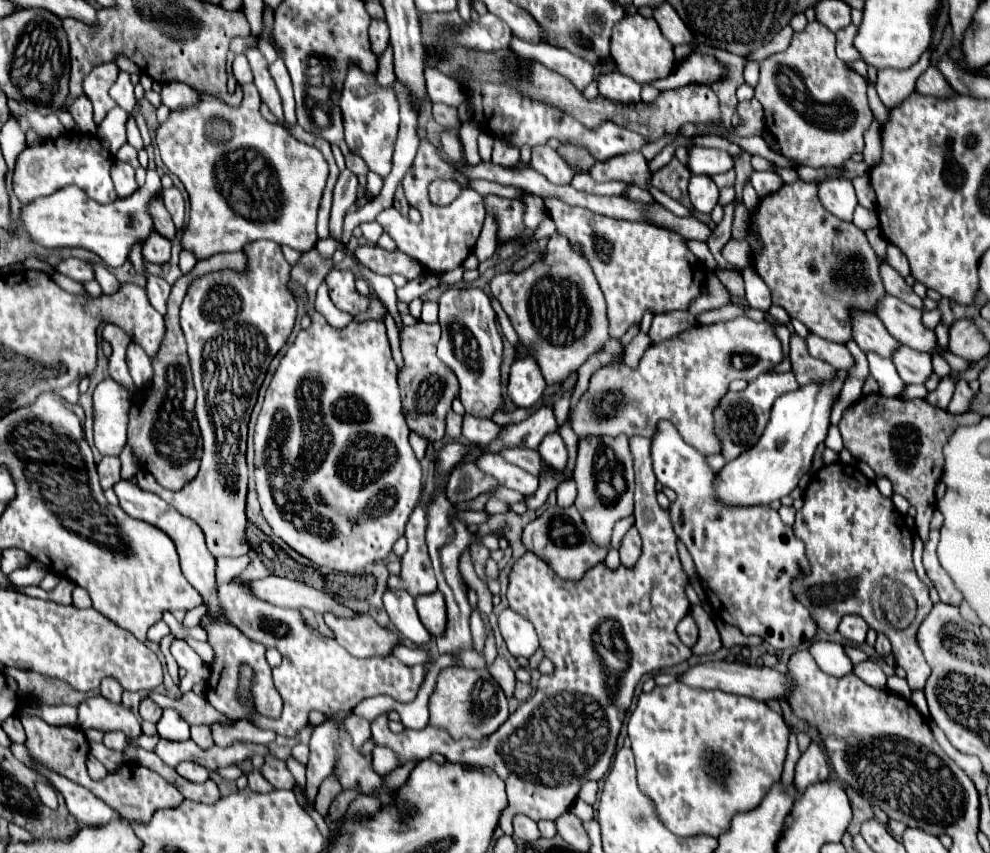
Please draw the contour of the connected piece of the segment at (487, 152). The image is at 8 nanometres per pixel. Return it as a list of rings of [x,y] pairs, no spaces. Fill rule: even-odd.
[[[480,134],[480,136],[478,136],[478,150],[480,150],[482,160],[484,160],[484,162],[490,162],[490,156],[492,156],[492,136]]]

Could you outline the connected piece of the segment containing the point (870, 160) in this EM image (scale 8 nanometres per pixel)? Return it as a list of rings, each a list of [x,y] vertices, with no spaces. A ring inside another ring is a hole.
[[[872,122],[870,128],[864,134],[866,146],[864,146],[864,162],[868,166],[874,166],[882,158],[881,127],[878,122]]]

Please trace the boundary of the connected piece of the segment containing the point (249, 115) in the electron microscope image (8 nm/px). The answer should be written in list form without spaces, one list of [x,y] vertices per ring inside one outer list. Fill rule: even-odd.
[[[244,84],[244,100],[236,108],[228,106],[226,102],[222,102],[222,98],[216,98],[214,94],[200,92],[200,102],[198,104],[186,106],[186,108],[180,108],[180,110],[172,110],[168,120],[164,124],[160,124],[158,130],[156,130],[156,144],[158,144],[158,150],[160,150],[162,162],[166,164],[166,168],[172,174],[176,174],[180,178],[180,182],[188,190],[190,220],[188,220],[188,228],[184,230],[184,236],[182,236],[182,246],[186,250],[192,250],[198,256],[198,260],[208,258],[208,256],[218,254],[218,252],[240,252],[248,242],[256,242],[256,240],[272,240],[276,244],[286,244],[286,246],[290,246],[298,252],[312,250],[316,240],[318,240],[318,236],[316,236],[316,216],[318,216],[318,202],[322,198],[322,190],[324,190],[326,180],[328,180],[328,162],[324,160],[320,150],[296,140],[282,124],[268,122],[260,114],[260,104],[262,104],[262,100],[260,100],[260,94],[258,94],[254,84]]]

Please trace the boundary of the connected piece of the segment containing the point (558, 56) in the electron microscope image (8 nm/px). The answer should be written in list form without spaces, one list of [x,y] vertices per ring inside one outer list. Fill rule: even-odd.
[[[514,35],[510,48],[518,56],[534,58],[540,64],[544,64],[548,70],[558,72],[560,76],[568,78],[578,90],[584,90],[594,78],[594,68],[588,62],[584,62],[584,58],[570,54],[562,48],[552,48],[548,44],[531,44]]]

